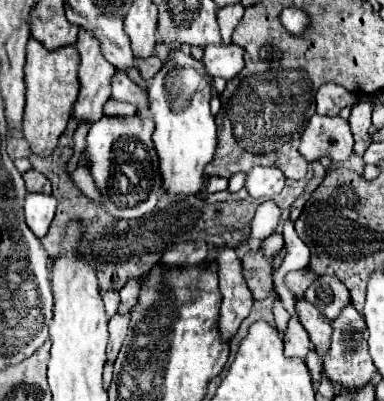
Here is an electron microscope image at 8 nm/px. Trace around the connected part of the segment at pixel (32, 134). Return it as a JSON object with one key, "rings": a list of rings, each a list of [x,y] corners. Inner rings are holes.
{"rings":[[[30,38],[26,48],[26,66],[24,66],[26,108],[22,118],[22,130],[34,154],[50,156],[58,144],[60,134],[66,128],[76,98],[80,94],[78,66],[80,66],[80,54],[74,46],[60,46],[58,50],[46,50],[36,38]]]}

